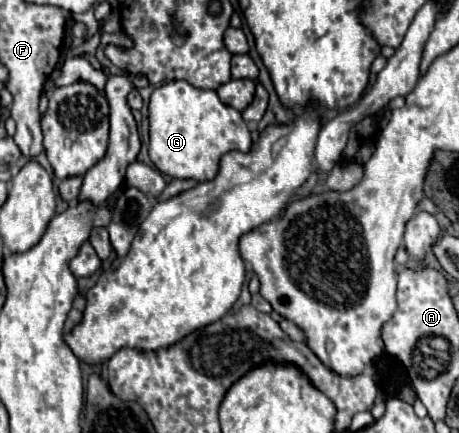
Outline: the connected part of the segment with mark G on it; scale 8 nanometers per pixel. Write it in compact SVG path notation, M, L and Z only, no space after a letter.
M172 80L158 86L150 96L150 160L170 178L208 182L218 172L222 154L252 148L252 138L242 114L220 102L214 90L190 86L186 80Z

